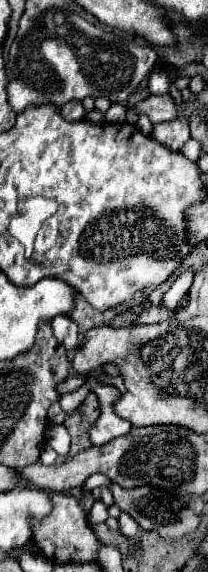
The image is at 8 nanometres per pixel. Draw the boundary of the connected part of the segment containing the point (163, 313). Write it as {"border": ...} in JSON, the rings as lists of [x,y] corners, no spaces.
{"border":[[[143,297],[143,305],[145,305],[145,309],[137,317],[137,323],[157,323],[157,321],[165,321],[165,319],[169,319],[169,317],[175,315],[175,311],[163,307],[163,303],[149,305],[149,299],[147,297]]]}

